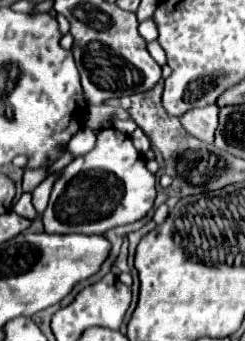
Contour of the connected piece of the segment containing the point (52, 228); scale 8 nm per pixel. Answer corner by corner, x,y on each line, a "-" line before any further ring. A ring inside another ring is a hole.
104,128
98,132
98,142
94,150
74,158
56,180
48,208
42,214
44,230
48,234
102,234
110,228
136,222
144,218
154,204
154,198
156,198
154,184
156,184
156,178
146,168
144,156
132,146
130,136
118,132
116,128

